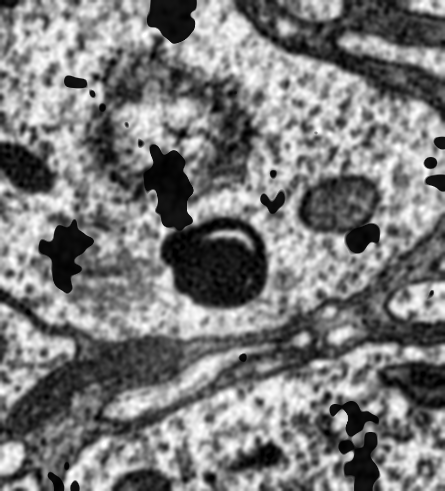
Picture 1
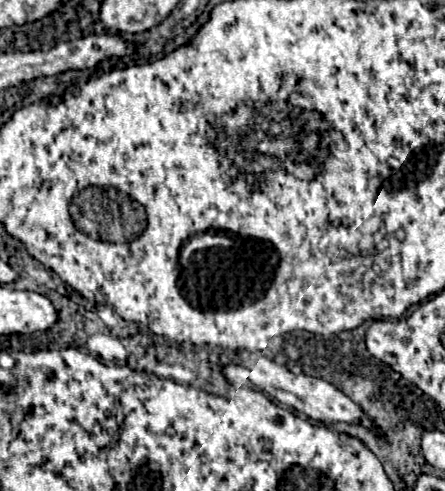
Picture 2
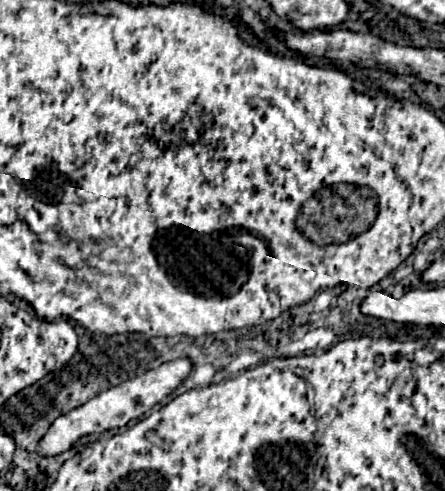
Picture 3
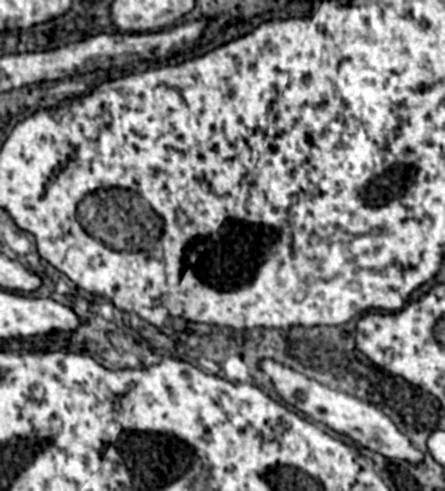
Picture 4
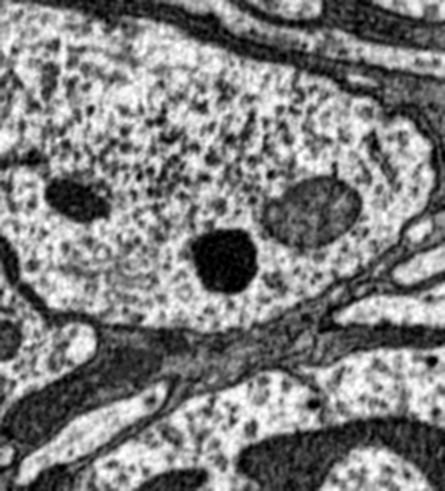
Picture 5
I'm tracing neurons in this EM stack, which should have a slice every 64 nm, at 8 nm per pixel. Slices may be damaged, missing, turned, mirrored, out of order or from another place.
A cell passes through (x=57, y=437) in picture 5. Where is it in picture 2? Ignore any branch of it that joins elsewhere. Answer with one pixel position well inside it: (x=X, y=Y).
(x=319, y=400)

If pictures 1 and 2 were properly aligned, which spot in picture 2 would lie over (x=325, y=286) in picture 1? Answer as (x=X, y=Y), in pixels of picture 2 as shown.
(x=115, y=294)

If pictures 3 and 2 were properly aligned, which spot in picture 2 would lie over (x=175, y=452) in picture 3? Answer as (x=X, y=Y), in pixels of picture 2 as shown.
(x=262, y=448)

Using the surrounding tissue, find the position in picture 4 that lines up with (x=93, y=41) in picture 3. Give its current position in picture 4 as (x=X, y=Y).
(x=367, y=28)

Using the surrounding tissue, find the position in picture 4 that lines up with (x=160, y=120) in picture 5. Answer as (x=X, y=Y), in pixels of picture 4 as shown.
(x=289, y=111)

